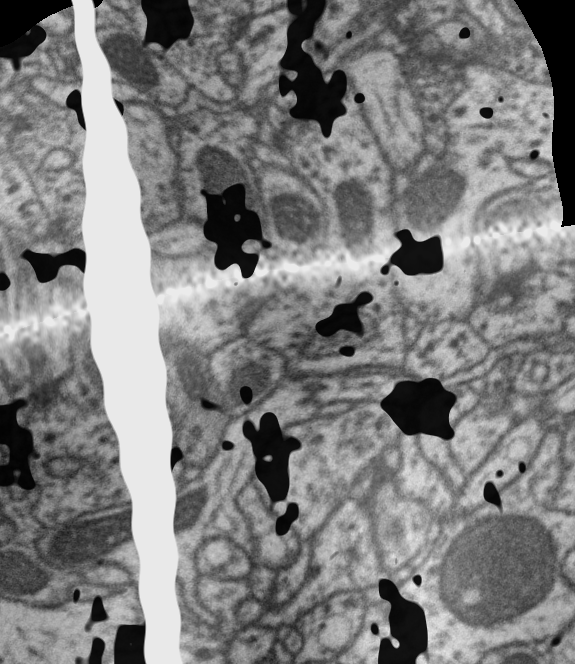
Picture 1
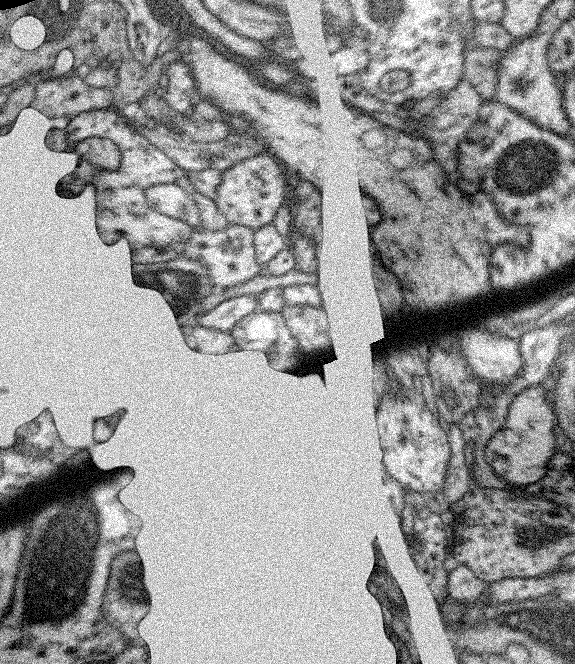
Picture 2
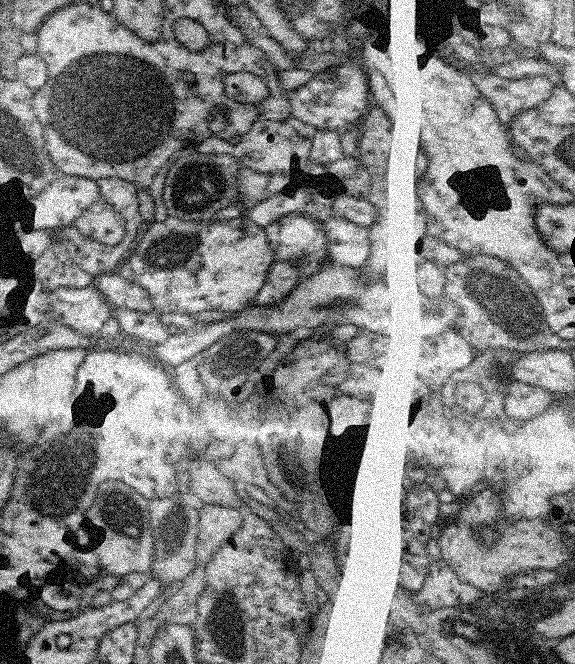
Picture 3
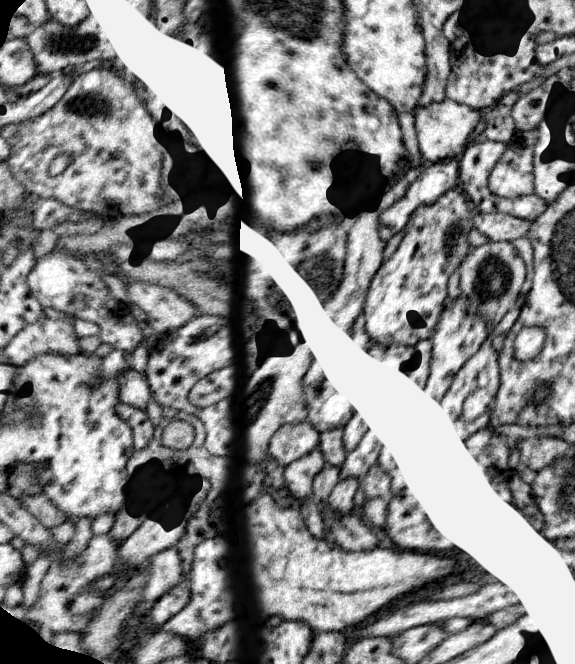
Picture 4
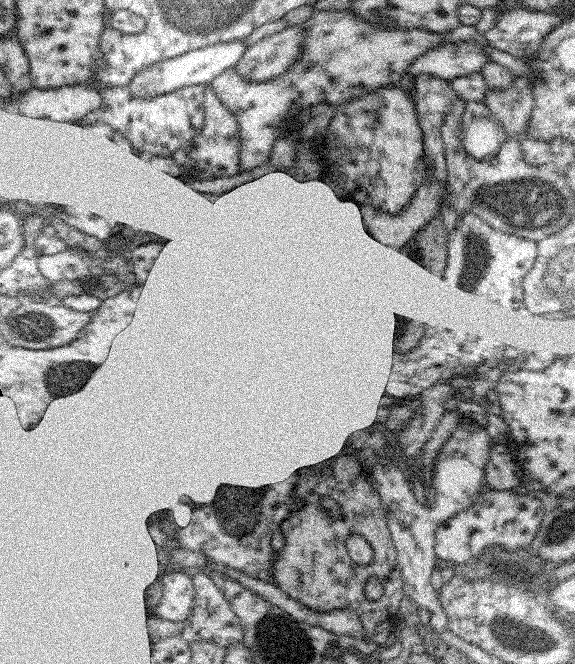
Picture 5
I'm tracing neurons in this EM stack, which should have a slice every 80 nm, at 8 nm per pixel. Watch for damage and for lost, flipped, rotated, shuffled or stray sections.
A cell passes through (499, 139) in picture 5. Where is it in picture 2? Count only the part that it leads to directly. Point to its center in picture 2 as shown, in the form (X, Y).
(314, 331)

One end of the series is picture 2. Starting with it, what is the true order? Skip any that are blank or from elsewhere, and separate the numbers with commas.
2, 3, 4, 1, 5

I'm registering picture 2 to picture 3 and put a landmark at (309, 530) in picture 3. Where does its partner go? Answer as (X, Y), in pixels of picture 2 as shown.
(375, 579)

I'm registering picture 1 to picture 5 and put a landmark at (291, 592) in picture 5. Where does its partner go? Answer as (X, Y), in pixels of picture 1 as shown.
(143, 105)

